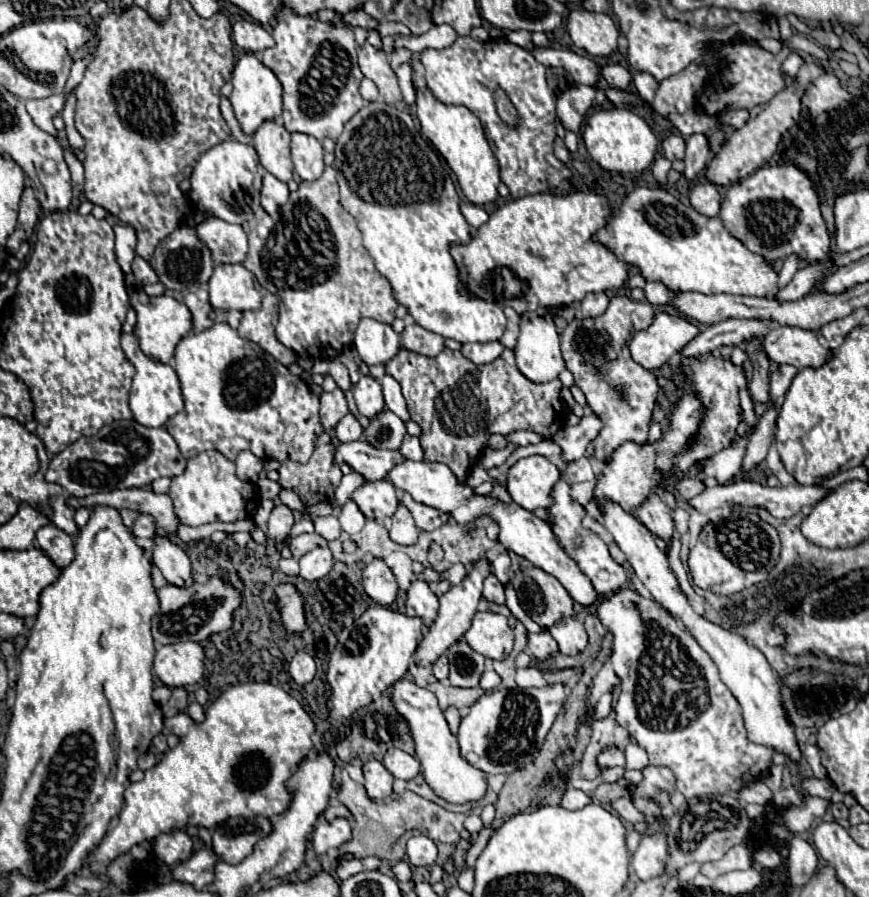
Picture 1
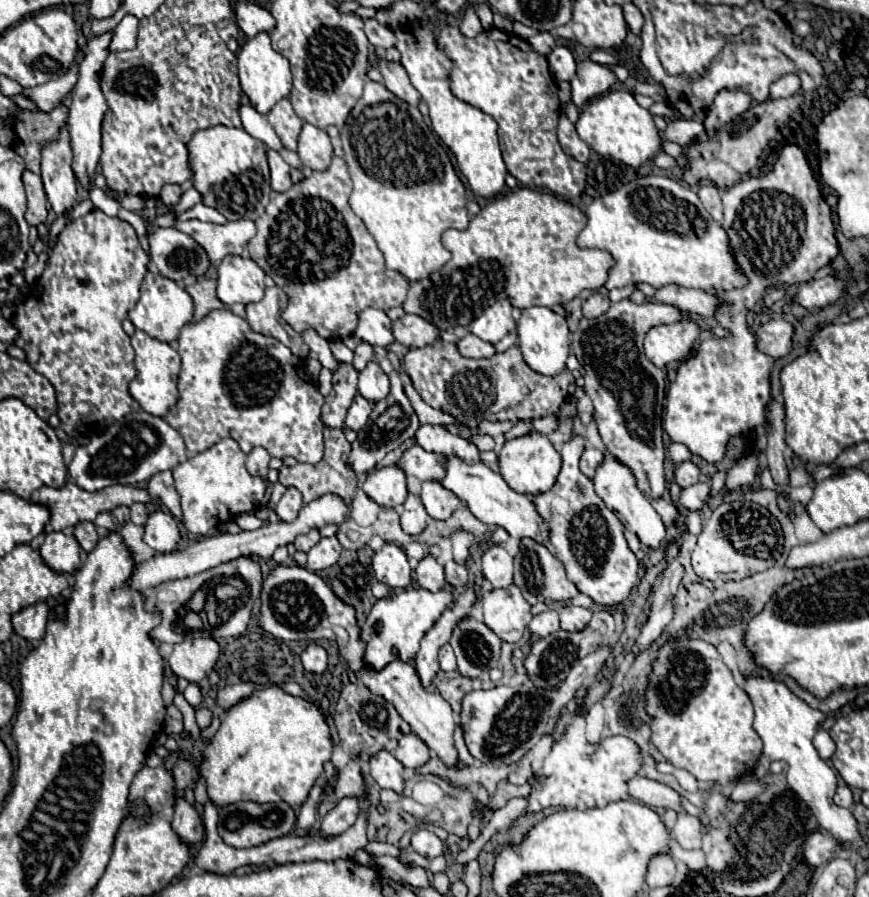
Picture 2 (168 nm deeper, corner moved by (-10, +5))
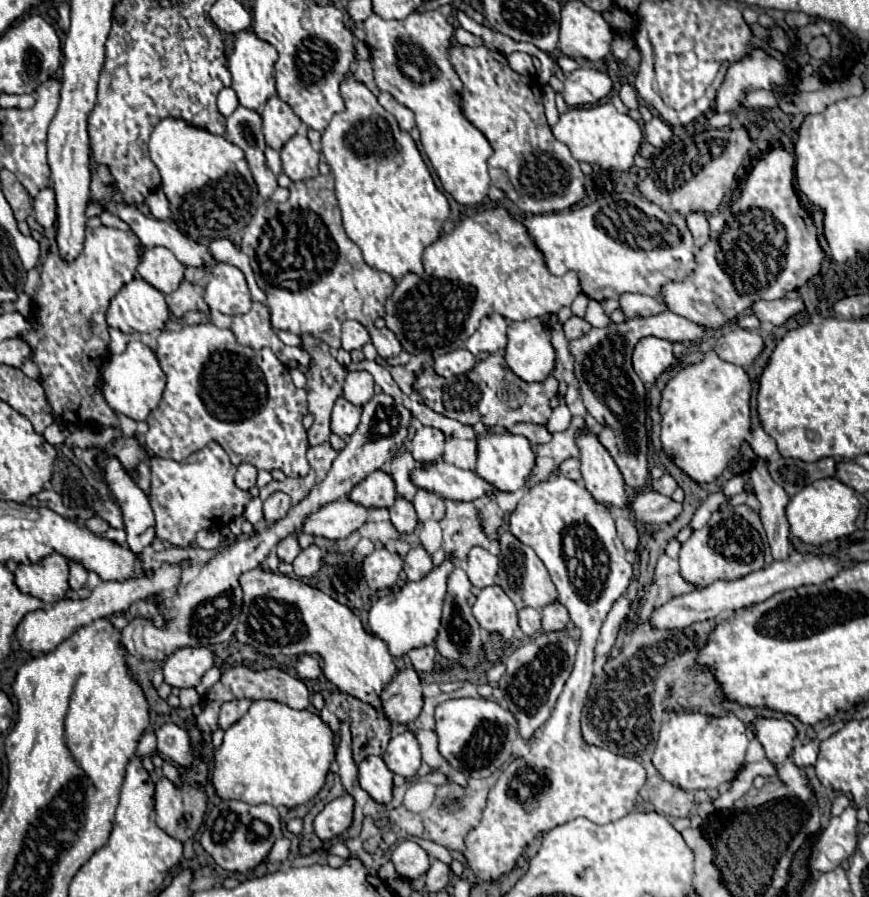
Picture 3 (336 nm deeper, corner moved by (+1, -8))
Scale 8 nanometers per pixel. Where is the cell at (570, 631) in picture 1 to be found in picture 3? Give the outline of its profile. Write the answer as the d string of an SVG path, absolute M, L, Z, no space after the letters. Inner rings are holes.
M559 602L549 604L543 608L541 612L541 624L545 632L555 632L555 630L563 630L569 624L569 612L565 610L565 606L561 606Z

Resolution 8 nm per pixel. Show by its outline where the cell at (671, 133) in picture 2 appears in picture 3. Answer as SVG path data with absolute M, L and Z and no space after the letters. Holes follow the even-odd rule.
M653 116L651 122L645 122L645 140L655 148L663 148L671 140L671 136L671 128L661 118Z

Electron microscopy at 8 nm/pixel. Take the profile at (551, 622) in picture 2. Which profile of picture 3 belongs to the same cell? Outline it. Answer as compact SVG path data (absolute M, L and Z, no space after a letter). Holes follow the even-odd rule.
M529 606L519 610L519 626L527 636L535 636L541 632L541 612Z

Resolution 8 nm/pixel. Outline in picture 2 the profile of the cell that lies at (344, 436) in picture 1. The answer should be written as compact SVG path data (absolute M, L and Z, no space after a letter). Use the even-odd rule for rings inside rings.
M358 393L358 395L354 397L354 403L352 403L350 411L348 411L346 427L352 429L352 431L360 431L360 429L366 425L370 413L372 413L372 405Z

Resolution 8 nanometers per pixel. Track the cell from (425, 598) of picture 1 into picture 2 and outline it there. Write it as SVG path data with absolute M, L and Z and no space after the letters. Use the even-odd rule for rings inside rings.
M426 555L418 567L416 567L416 581L422 589L428 589L432 593L436 593L436 589L442 589L446 585L444 579L444 567L430 555Z

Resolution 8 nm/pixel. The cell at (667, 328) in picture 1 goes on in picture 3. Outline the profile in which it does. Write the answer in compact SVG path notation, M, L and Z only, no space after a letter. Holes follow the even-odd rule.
M641 338L633 350L633 368L645 386L651 386L655 378L673 364L673 360L671 342L663 338Z

